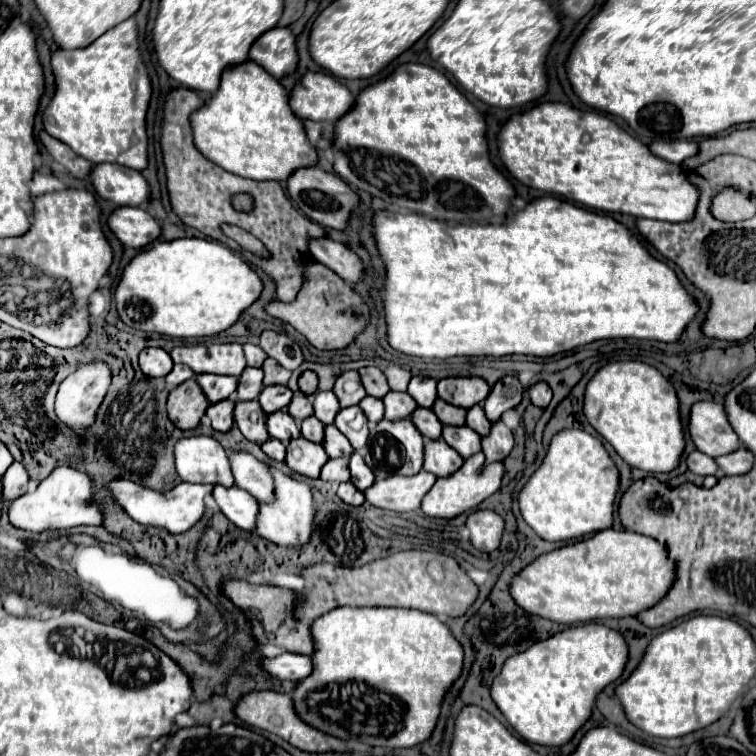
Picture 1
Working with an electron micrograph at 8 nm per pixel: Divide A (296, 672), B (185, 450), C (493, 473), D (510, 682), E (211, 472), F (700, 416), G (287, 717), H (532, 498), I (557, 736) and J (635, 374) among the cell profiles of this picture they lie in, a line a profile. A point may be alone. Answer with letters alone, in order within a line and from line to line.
A
B E
C
D I
F
G
H
J

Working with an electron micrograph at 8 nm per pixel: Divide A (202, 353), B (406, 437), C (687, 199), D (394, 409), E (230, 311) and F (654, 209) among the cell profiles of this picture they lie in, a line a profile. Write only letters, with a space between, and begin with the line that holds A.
A
B
C F
D
E

